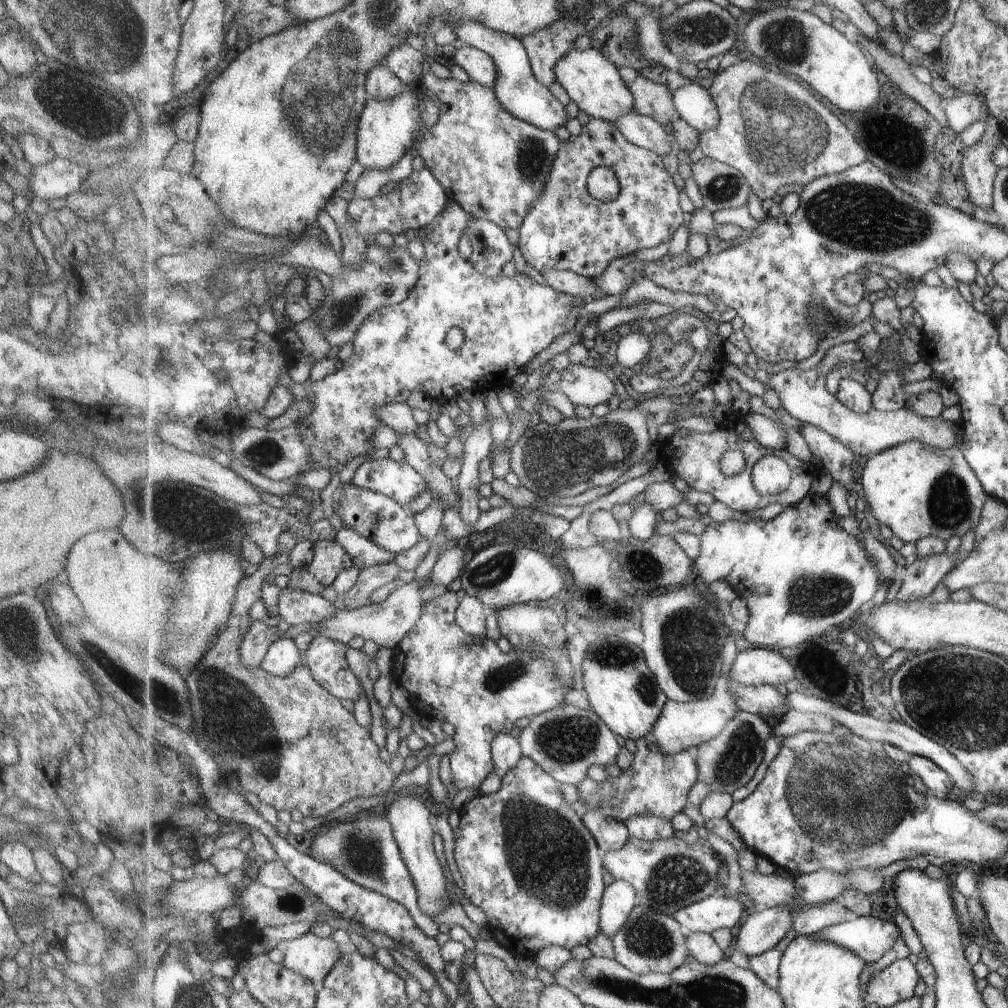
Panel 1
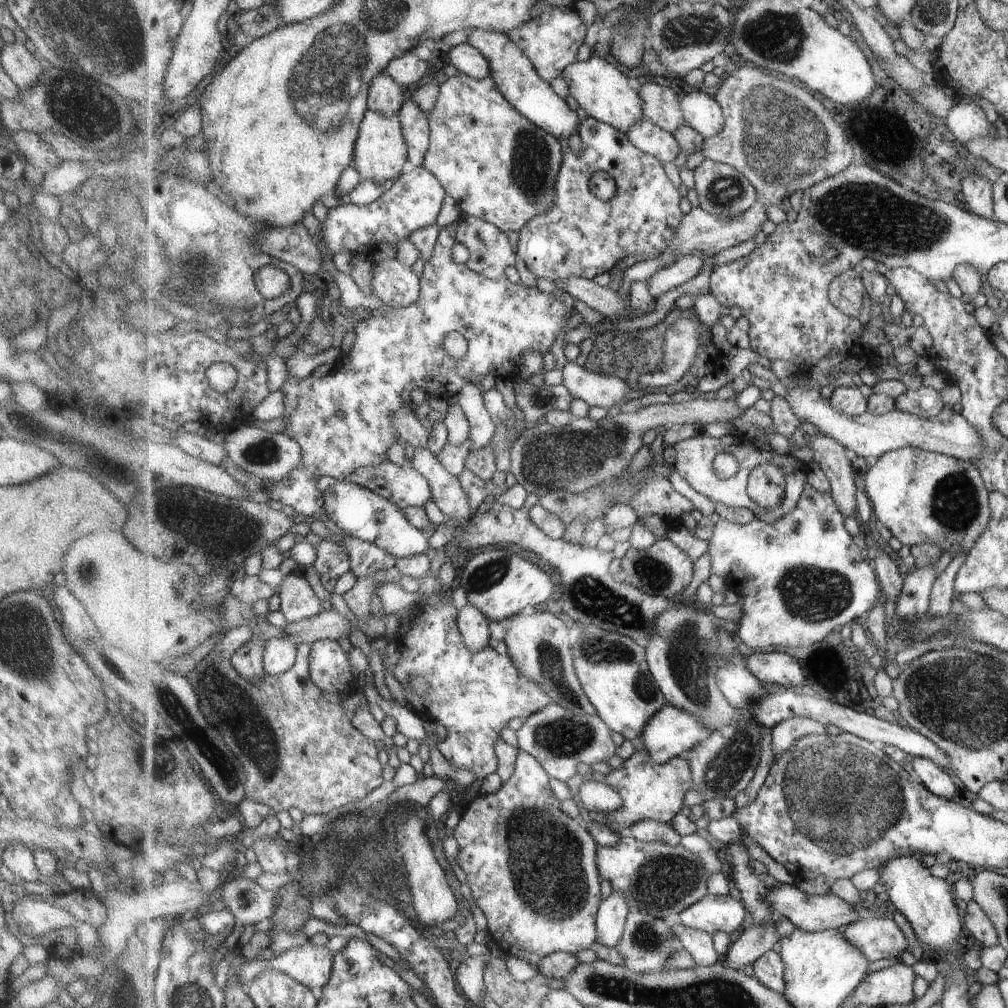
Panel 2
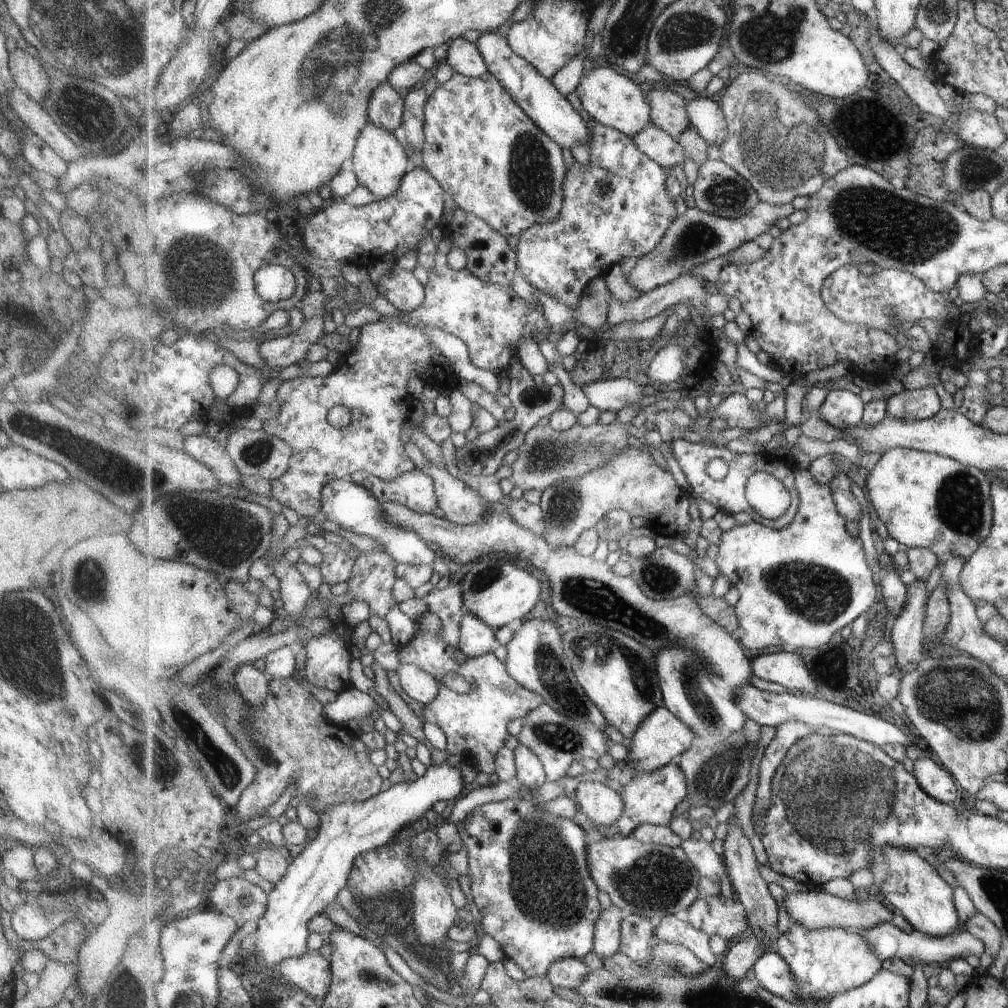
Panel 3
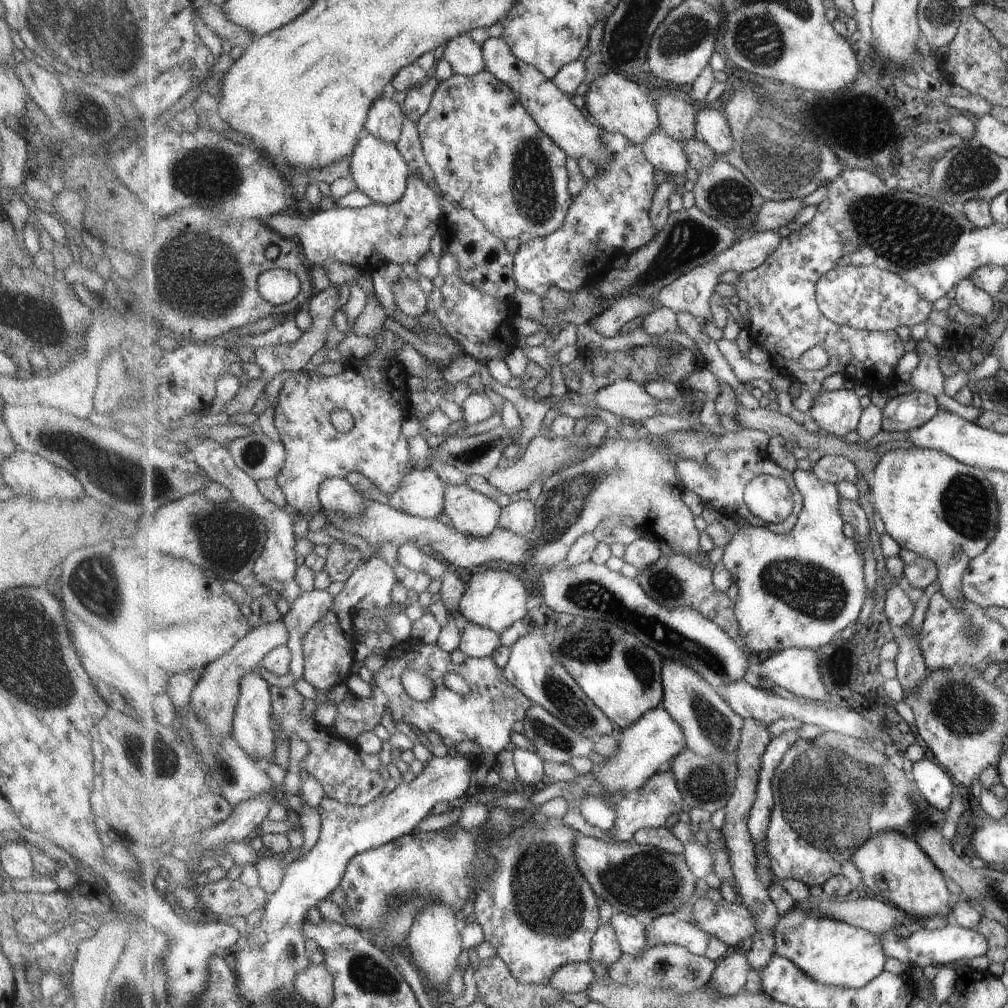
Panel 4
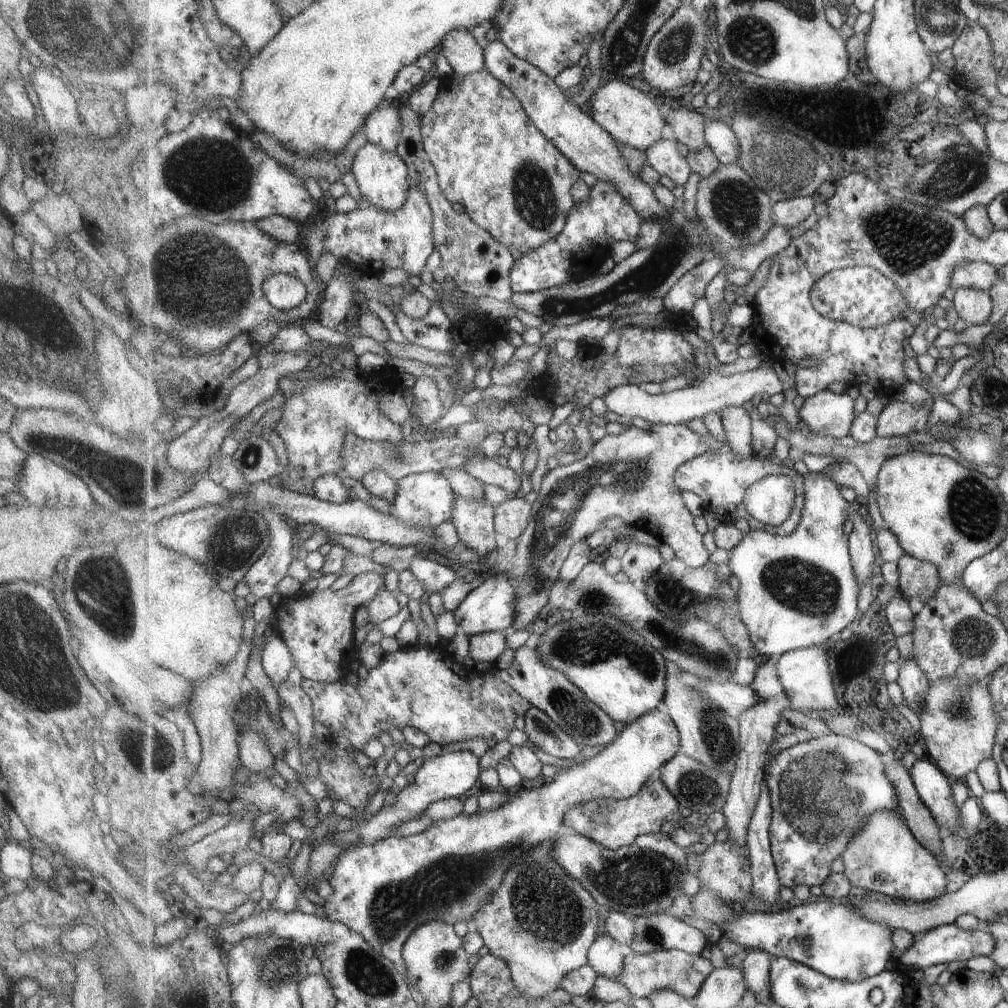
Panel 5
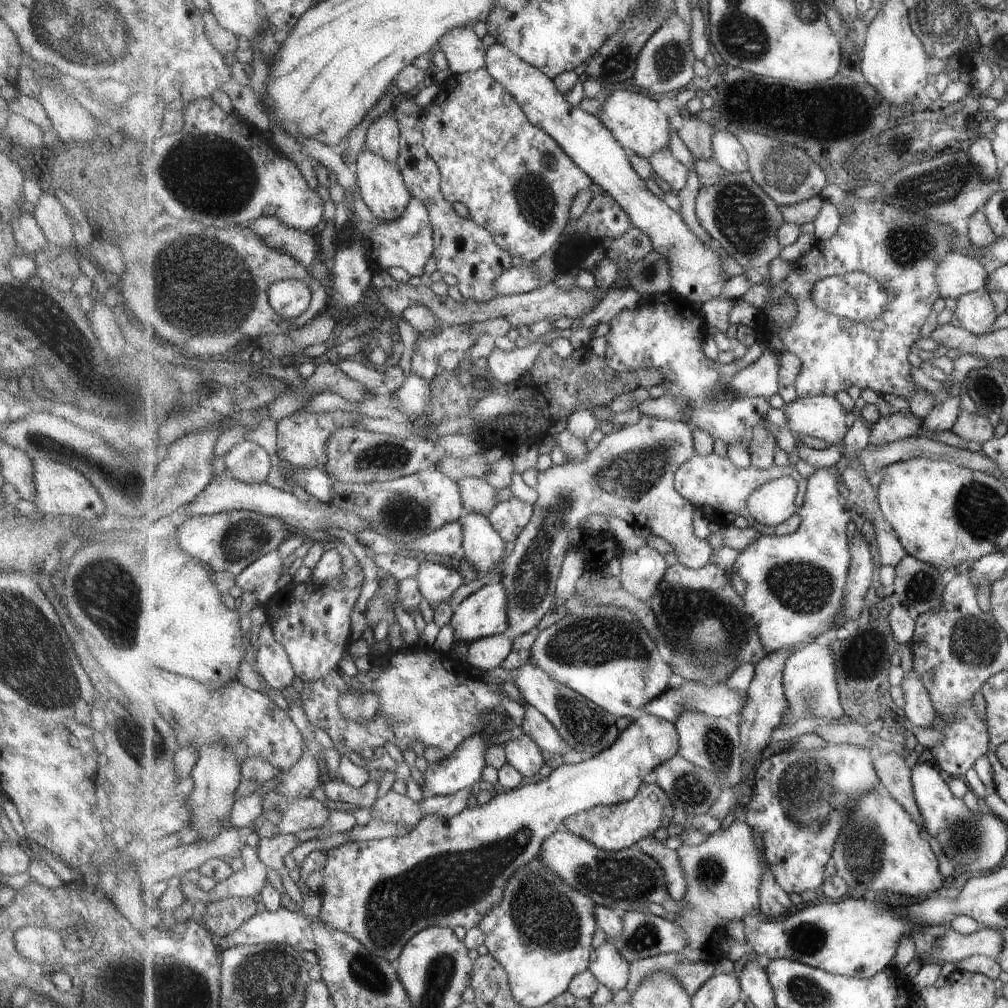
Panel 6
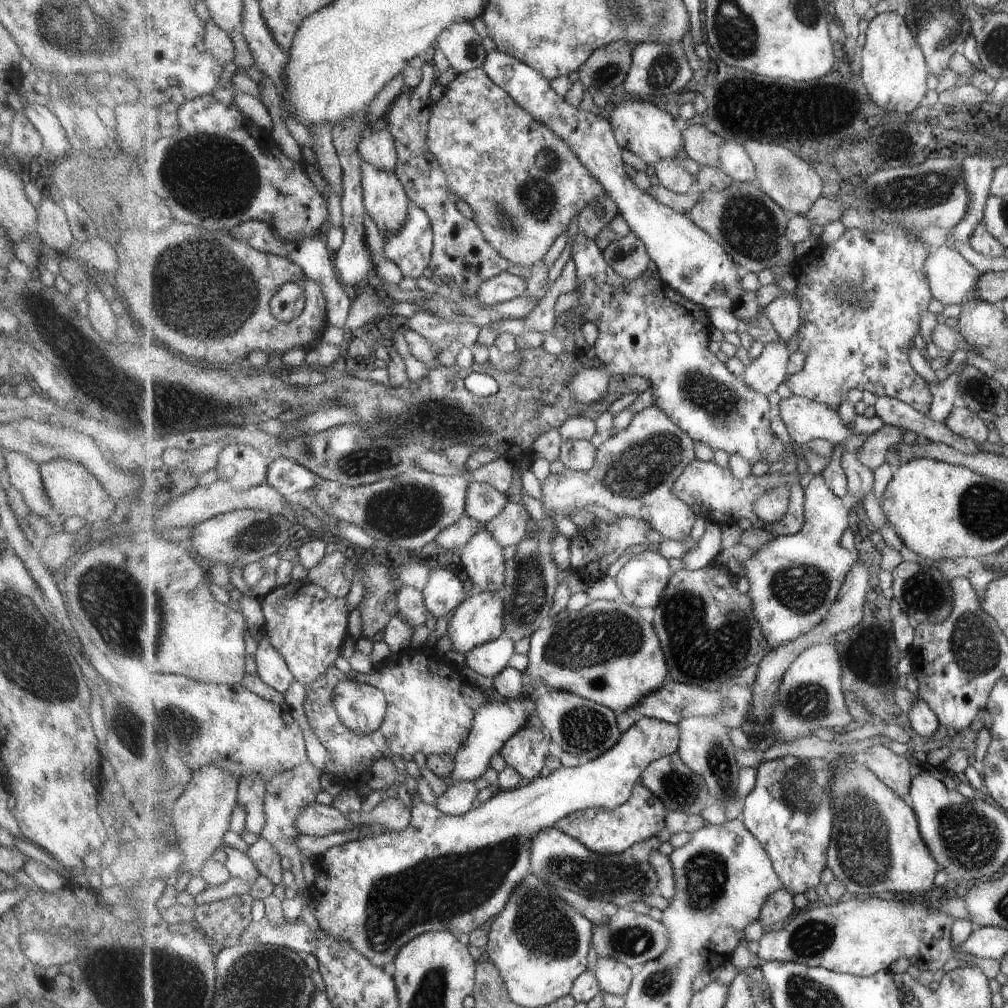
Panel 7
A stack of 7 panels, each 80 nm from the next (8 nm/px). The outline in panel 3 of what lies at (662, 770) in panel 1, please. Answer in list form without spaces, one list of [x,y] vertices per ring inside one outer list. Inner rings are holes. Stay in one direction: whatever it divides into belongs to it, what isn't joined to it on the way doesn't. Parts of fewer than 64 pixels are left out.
[[[677,760],[665,765],[659,770],[644,773],[638,771],[634,765],[627,761],[618,761],[609,771],[598,769],[596,771],[584,771],[580,774],[581,782],[599,782],[615,789],[624,800],[623,816],[611,827],[599,827],[590,824],[591,829],[596,829],[600,837],[629,837],[641,824],[659,824],[669,826],[673,820],[673,814],[677,806],[688,798],[688,780]]]

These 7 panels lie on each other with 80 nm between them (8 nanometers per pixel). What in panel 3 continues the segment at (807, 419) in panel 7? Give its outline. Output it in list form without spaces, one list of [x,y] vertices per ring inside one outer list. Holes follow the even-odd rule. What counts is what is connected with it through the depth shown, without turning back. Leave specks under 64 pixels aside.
[[[834,389],[824,398],[818,416],[834,428],[851,429],[862,423],[866,403],[846,389]]]

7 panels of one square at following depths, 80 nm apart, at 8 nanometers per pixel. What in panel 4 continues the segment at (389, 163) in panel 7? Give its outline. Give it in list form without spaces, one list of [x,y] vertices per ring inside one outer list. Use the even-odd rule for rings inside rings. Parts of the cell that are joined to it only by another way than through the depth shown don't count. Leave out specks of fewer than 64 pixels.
[[[397,94],[392,98],[382,95],[368,112],[365,135],[373,135],[385,142],[397,144],[401,140],[406,117],[401,97]]]

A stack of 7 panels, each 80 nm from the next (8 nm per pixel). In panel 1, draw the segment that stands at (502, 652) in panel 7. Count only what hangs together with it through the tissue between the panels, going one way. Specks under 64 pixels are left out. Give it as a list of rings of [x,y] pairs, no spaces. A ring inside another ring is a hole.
[[[464,595],[456,612],[456,622],[466,630],[467,634],[476,639],[483,639],[487,630],[485,622],[489,612],[486,604],[483,604],[481,600]]]

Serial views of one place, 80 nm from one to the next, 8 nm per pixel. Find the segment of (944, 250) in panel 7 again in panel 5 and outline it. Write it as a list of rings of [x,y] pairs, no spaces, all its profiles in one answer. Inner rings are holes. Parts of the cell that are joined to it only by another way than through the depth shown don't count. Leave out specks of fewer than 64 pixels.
[[[963,261],[954,268],[953,283],[950,288],[956,292],[960,288],[988,291],[997,281],[998,269],[985,261]]]

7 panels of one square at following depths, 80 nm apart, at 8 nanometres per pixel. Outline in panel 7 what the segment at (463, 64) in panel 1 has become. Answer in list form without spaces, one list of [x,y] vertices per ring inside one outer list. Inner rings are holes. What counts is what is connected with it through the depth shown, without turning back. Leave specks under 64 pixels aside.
[[[468,20],[455,21],[446,26],[439,35],[437,46],[457,73],[482,67],[488,55],[483,48],[483,38]]]

